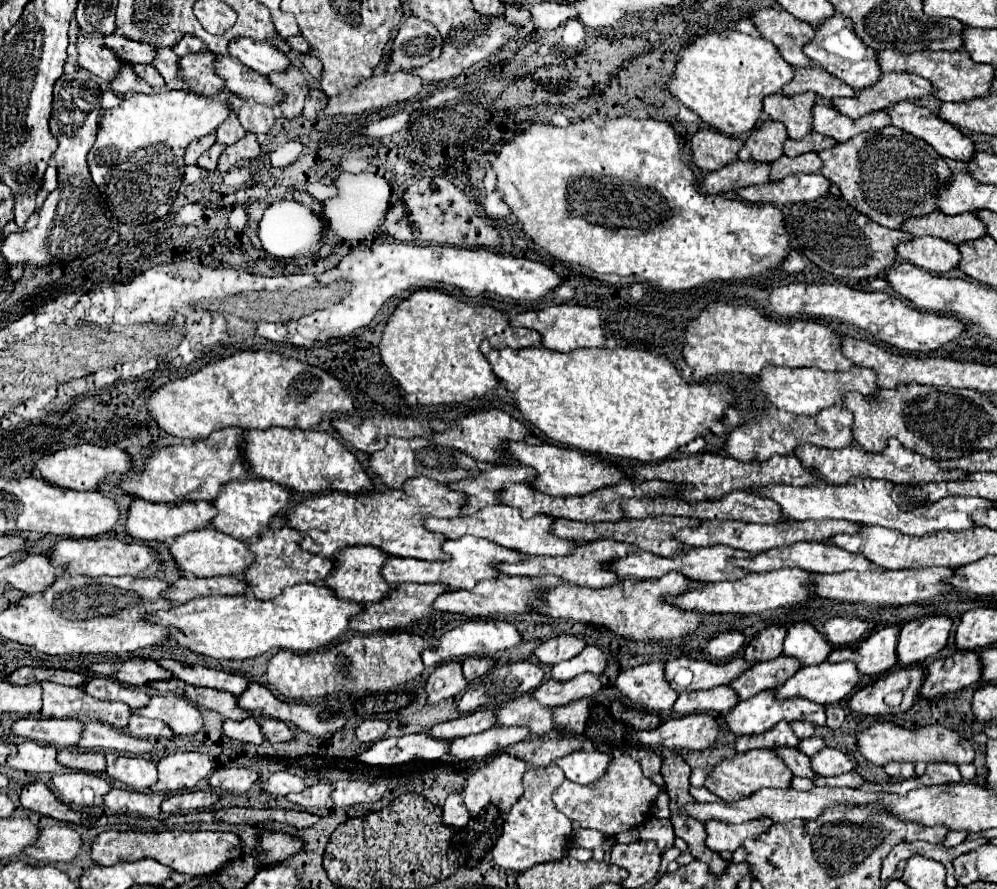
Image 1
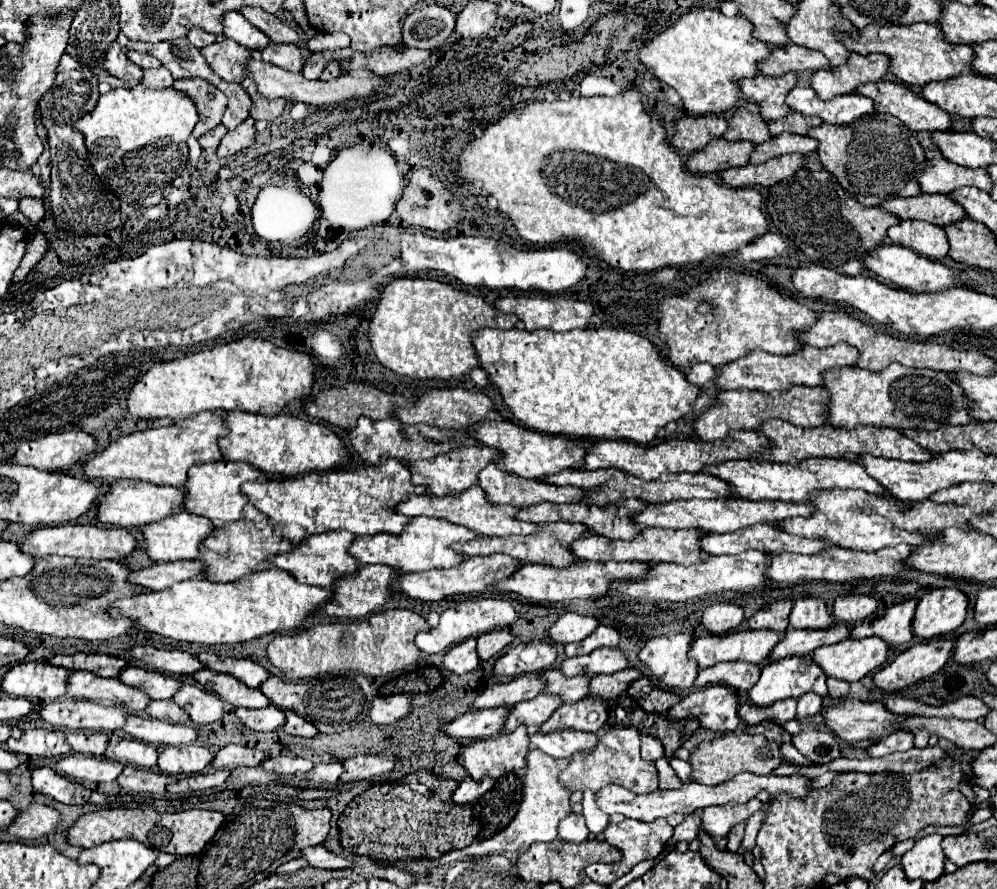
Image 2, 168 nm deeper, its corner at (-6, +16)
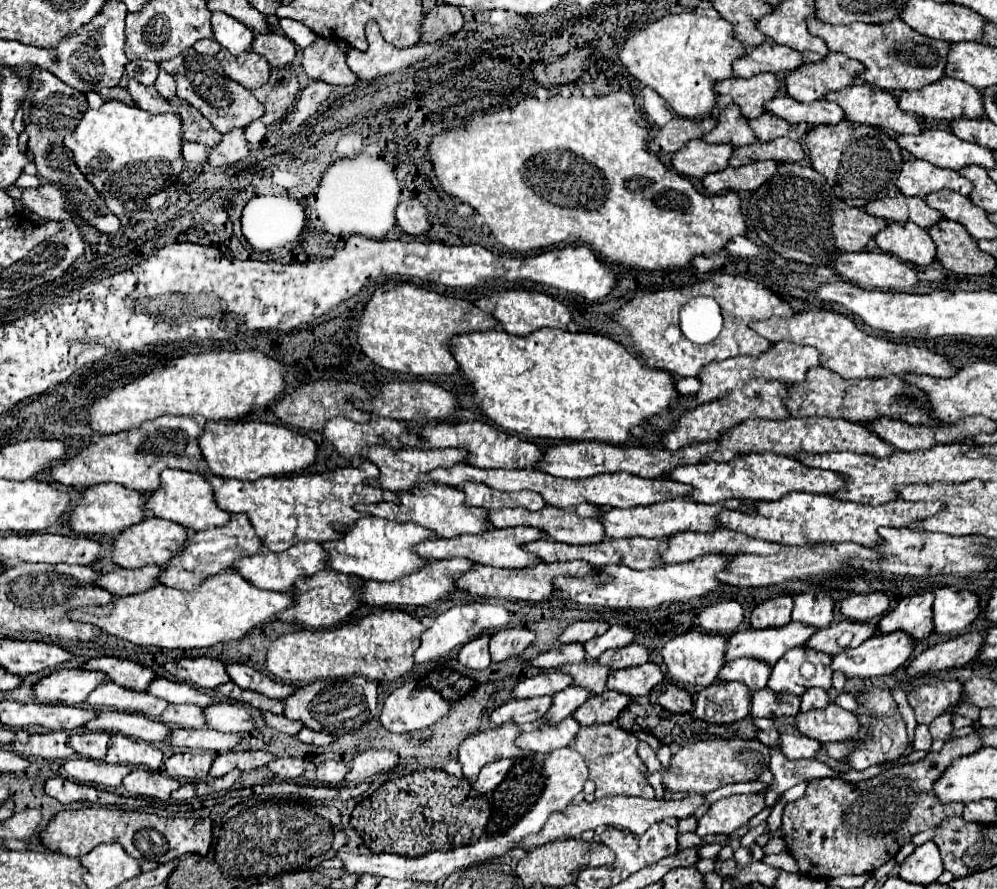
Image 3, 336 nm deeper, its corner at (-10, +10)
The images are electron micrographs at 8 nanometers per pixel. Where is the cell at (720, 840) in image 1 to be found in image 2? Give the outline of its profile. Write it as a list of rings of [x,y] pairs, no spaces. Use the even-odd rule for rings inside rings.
[[[723,804],[723,806],[711,806],[703,810],[701,816],[701,828],[711,834],[713,838],[719,836],[727,836],[727,832],[739,824],[741,820],[745,820],[749,816],[747,808],[741,804]]]

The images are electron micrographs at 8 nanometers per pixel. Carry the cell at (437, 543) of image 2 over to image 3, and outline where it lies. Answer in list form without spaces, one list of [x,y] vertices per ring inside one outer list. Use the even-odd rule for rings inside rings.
[[[361,518],[351,530],[345,532],[343,538],[335,542],[325,542],[323,548],[329,552],[329,568],[343,572],[343,574],[357,574],[363,580],[379,580],[379,582],[393,582],[397,578],[409,576],[419,572],[427,566],[427,560],[415,552],[415,546],[433,540],[437,534],[429,528],[423,528],[415,522],[389,522],[383,518]]]

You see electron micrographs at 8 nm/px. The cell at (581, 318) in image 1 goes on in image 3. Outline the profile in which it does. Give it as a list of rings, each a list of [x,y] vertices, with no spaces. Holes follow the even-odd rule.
[[[507,290],[507,292],[497,292],[491,296],[485,296],[475,302],[481,310],[491,314],[505,332],[517,334],[517,336],[529,336],[531,332],[549,326],[549,328],[561,328],[567,330],[567,326],[573,322],[573,314],[555,298],[541,294],[541,292],[527,292],[527,290]]]

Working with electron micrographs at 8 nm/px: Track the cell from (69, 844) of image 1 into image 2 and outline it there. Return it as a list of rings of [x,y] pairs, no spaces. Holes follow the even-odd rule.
[[[31,804],[29,808],[19,812],[15,824],[7,828],[7,834],[11,834],[13,838],[27,838],[27,840],[41,838],[55,830],[55,826],[59,824],[59,816],[61,814],[51,806]]]

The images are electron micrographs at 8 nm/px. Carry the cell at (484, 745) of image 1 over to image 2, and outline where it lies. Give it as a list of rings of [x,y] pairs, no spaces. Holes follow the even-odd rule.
[[[539,694],[535,696],[533,700],[525,700],[525,702],[519,702],[513,712],[509,714],[507,718],[507,724],[505,724],[505,730],[501,732],[513,732],[517,726],[525,724],[525,726],[535,726],[539,728],[543,722],[549,720],[549,716],[561,706],[563,702],[559,702],[557,696],[545,696],[545,694]]]

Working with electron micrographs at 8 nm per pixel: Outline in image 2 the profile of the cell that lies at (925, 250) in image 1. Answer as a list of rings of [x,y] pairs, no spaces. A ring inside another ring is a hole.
[[[901,220],[897,226],[891,226],[887,236],[893,244],[905,246],[925,258],[937,260],[947,256],[949,244],[945,230],[941,226],[921,222],[921,220]]]

